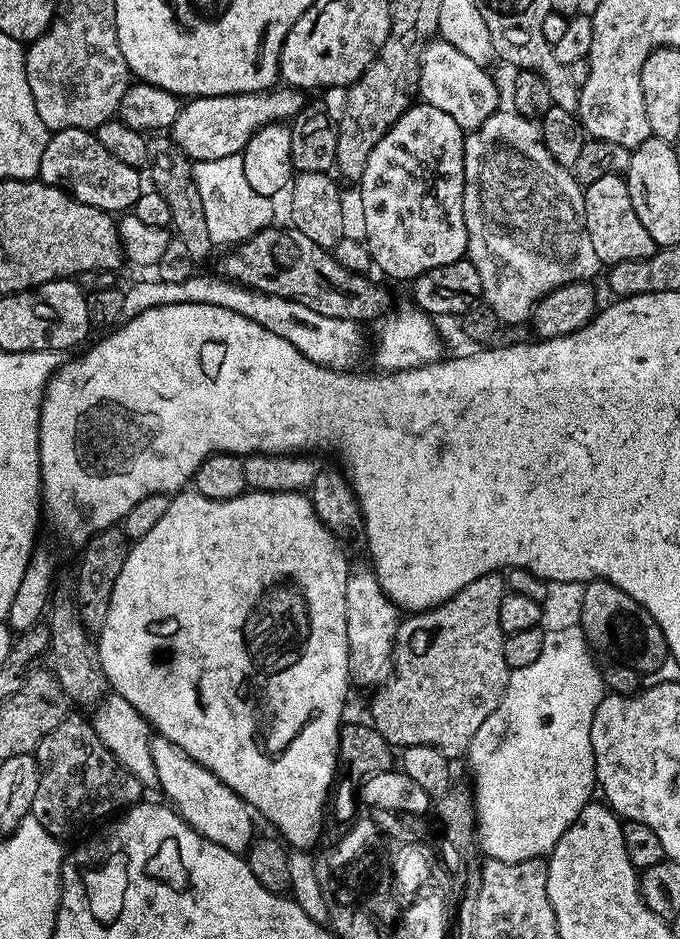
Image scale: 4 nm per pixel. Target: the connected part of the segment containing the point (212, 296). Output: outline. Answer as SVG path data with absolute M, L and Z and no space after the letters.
M193 274L184 282L164 282L157 278L144 280L124 293L122 317L137 316L147 308L158 306L174 306L175 304L201 304L202 306L222 306L222 310L234 310L234 314L242 314L242 318L250 318L250 322L258 322L258 326L266 326L278 338L286 338L290 346L294 346L306 358L328 368L352 370L364 356L364 347L368 340L359 323L346 318L330 318L330 314L318 314L318 310L310 310L310 306L302 306L302 302L294 302L290 298L282 298L274 294L259 292L247 288L245 284L237 284L235 280L225 280L219 274L199 276Z

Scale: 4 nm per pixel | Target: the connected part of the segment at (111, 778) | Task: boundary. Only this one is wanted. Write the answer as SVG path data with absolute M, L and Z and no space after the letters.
M75 714L64 717L36 748L34 753L40 764L38 794L34 794L31 815L46 826L51 836L64 838L67 832L88 824L91 820L111 817L141 803L142 786L130 770L126 770L106 750L102 738L94 734L91 723Z

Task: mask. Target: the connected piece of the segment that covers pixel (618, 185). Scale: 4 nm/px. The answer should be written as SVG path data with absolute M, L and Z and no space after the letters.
M606 174L606 178L598 178L598 182L590 182L584 188L584 221L601 265L645 260L658 251L654 238L646 234L642 222L638 222L638 214L634 214L634 202L630 202L630 190L624 176Z

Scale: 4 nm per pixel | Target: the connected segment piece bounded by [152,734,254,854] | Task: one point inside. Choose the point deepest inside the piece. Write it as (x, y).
(208, 806)

